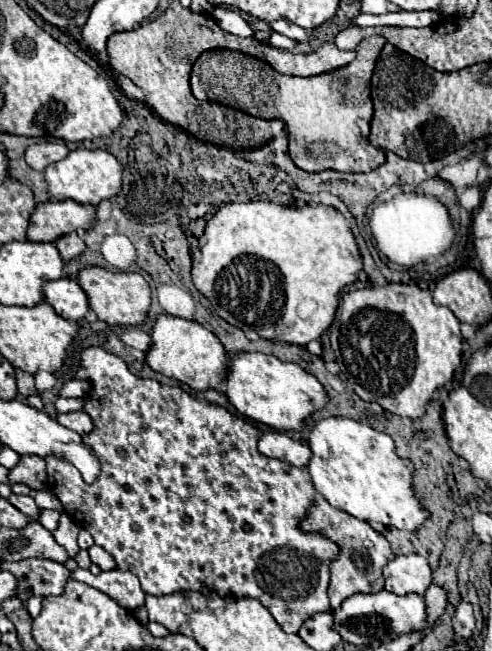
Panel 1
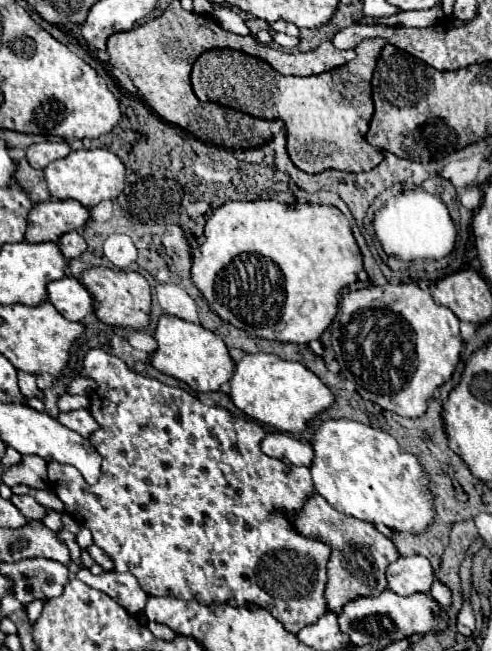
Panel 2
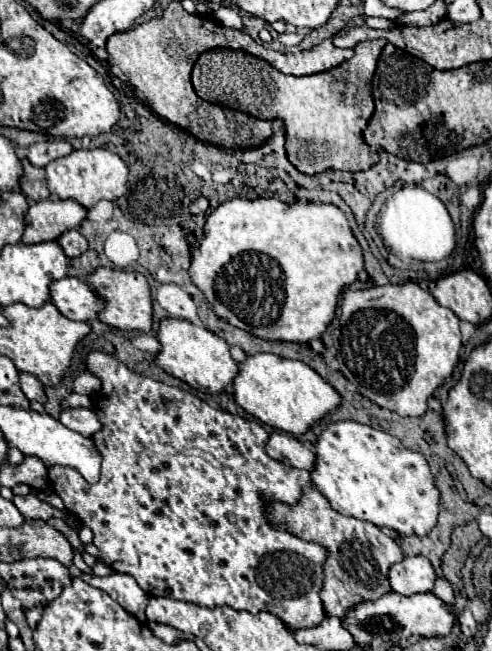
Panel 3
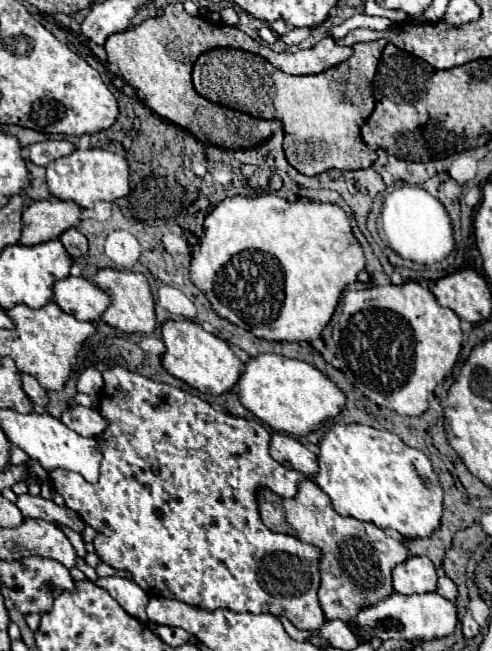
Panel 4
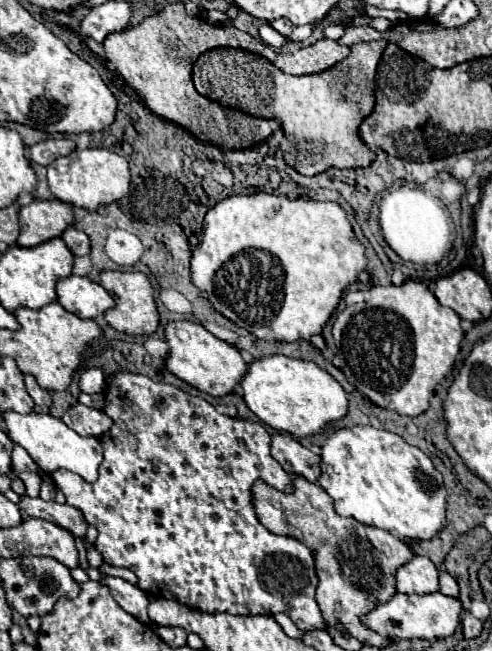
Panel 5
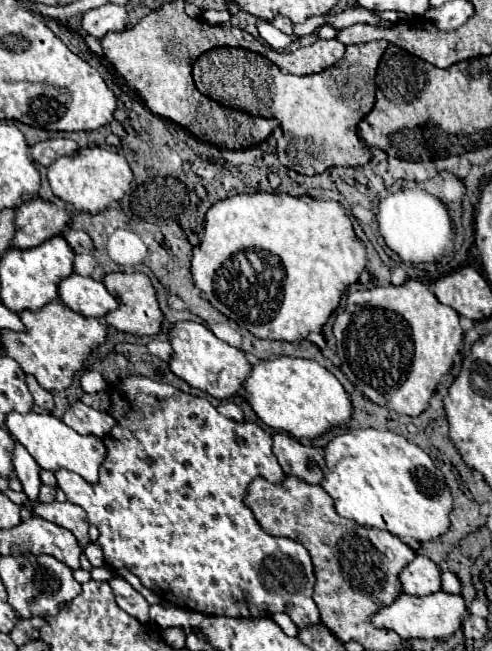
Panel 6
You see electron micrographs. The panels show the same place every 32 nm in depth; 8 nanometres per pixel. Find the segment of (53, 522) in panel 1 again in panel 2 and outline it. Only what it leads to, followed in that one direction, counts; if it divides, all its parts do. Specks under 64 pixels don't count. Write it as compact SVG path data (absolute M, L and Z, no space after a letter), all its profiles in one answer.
M49 510L47 515L43 518L42 522L44 522L48 528L54 531L59 531L63 527L61 514L54 510Z

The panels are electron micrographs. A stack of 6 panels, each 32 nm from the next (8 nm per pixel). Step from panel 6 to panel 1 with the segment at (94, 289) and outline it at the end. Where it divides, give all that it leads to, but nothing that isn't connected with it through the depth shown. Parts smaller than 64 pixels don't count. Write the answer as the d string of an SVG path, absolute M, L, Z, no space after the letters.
M76 278L52 280L44 286L46 302L66 320L82 320L90 310L88 296Z

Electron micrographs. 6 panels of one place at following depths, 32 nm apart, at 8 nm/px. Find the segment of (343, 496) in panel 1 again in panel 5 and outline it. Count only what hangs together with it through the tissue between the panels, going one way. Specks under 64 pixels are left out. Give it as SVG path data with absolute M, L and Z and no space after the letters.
M352 426L336 430L322 446L322 476L318 484L330 494L340 516L394 532L404 542L430 540L446 526L448 492L444 488L442 474L434 468L432 460L420 448L408 444L402 436L388 430L376 430L372 426Z

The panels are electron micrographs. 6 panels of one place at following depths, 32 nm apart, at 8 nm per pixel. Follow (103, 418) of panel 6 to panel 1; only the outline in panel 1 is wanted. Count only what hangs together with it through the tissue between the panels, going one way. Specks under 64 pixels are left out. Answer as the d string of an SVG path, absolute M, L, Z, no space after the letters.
M78 410L78 412L68 412L68 414L58 414L56 418L62 426L78 432L80 436L86 436L94 430L94 422L90 420L90 416L86 416L86 412Z

